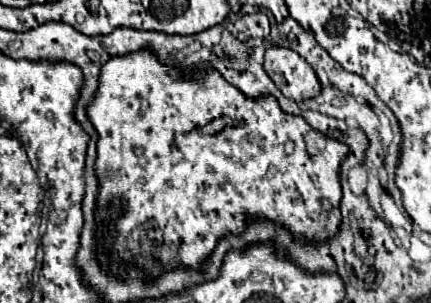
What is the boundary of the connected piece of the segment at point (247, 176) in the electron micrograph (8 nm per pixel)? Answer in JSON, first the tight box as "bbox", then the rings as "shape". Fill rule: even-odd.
{"bbox":[87,52,347,278],"shape":[[[135,52],[135,56],[123,56],[123,60],[109,60],[103,66],[99,92],[95,94],[91,108],[87,108],[87,114],[99,132],[95,162],[97,176],[101,178],[99,206],[105,206],[109,200],[123,206],[123,216],[119,216],[117,224],[111,226],[111,250],[117,260],[137,262],[149,278],[179,264],[197,270],[215,250],[221,236],[229,232],[239,234],[245,228],[249,214],[287,224],[287,228],[299,232],[299,236],[319,234],[319,238],[331,238],[335,236],[335,228],[339,228],[339,164],[343,162],[343,156],[347,156],[347,146],[329,138],[323,154],[309,156],[303,140],[303,132],[309,130],[309,124],[301,116],[287,116],[277,100],[247,100],[237,88],[231,88],[219,72],[203,72],[203,80],[179,80],[171,76],[163,64],[155,64],[147,52]],[[209,108],[219,112],[217,118],[223,116],[223,108],[247,108],[247,120],[243,122],[237,118],[237,128],[227,126],[227,130],[217,136],[197,134],[197,126],[205,126],[213,120],[209,118]],[[181,136],[199,137],[183,143]],[[219,150],[223,150],[221,168]],[[325,202],[333,206],[329,214],[323,214]],[[135,232],[137,236],[149,236],[149,242],[137,242],[137,248],[125,254],[123,234]]]}

